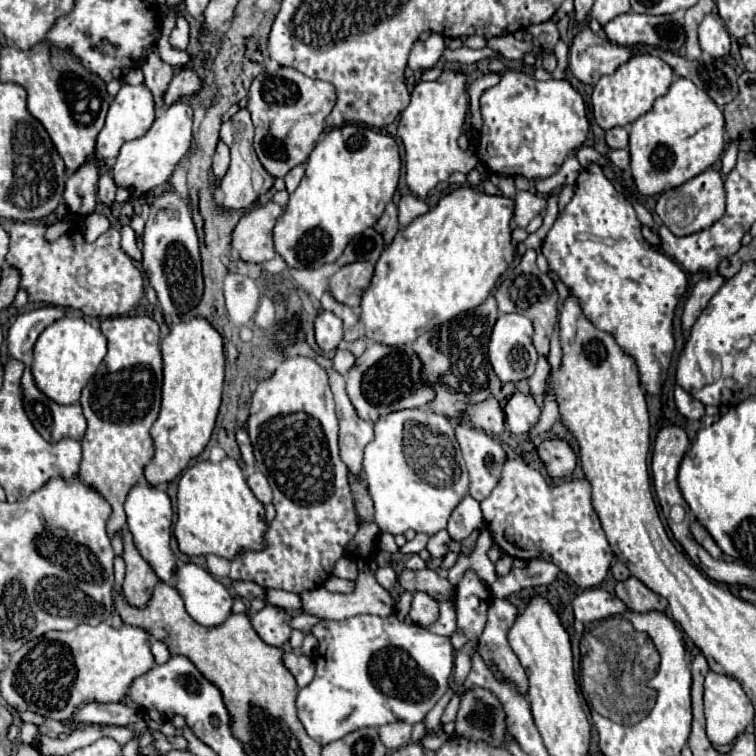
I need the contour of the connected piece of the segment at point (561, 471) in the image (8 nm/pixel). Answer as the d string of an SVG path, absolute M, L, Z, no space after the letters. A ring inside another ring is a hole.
M561 440L543 442L539 446L539 458L553 478L561 478L561 476L571 474L575 470L575 462L577 462L571 446Z

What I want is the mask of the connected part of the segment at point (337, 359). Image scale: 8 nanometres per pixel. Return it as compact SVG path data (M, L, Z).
M337 350L337 354L331 358L331 364L339 374L347 374L347 370L355 364L355 356L349 350Z

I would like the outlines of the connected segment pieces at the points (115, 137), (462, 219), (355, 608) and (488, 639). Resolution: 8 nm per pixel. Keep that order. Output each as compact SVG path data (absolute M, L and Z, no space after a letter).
M123 84L121 90L117 92L115 100L111 102L109 106L109 112L107 112L107 118L105 118L105 124L97 136L97 146L95 146L95 152L99 154L99 158L103 160L115 160L121 146L129 140L135 140L135 138L141 138L153 124L155 120L155 100L153 100L153 94L149 92L149 88L145 84L139 84L139 86L131 86L131 84Z
M457 188L443 196L433 210L415 218L407 228L401 228L395 240L377 260L373 280L363 294L359 318L365 326L365 336L385 346L411 344L421 328L433 328L449 322L457 314L483 304L497 278L509 268L515 256L509 228L511 214L511 198L479 194L473 188Z
M359 560L359 578L355 580L355 588L347 594L335 594L335 592L327 592L323 588L313 588L313 590L305 590L301 592L301 612L317 616L317 618L327 618L327 620L345 620L357 614L377 614L377 616L387 616L393 614L395 606L391 606L391 596L387 594L385 588L381 588L375 582L375 570L377 570L377 562L363 562Z
M495 600L487 616L487 626L479 638L479 654L483 656L487 666L495 670L495 674L499 674L501 678L511 678L519 686L519 690L527 692L525 668L507 642L507 632L517 616L519 608L515 604L511 604L509 600Z

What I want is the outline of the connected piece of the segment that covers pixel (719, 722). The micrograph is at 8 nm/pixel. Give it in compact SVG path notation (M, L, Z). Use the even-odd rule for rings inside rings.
M709 672L705 676L705 720L707 720L707 736L715 746L731 744L737 734L741 734L753 722L753 706L739 682L727 678L717 672Z

